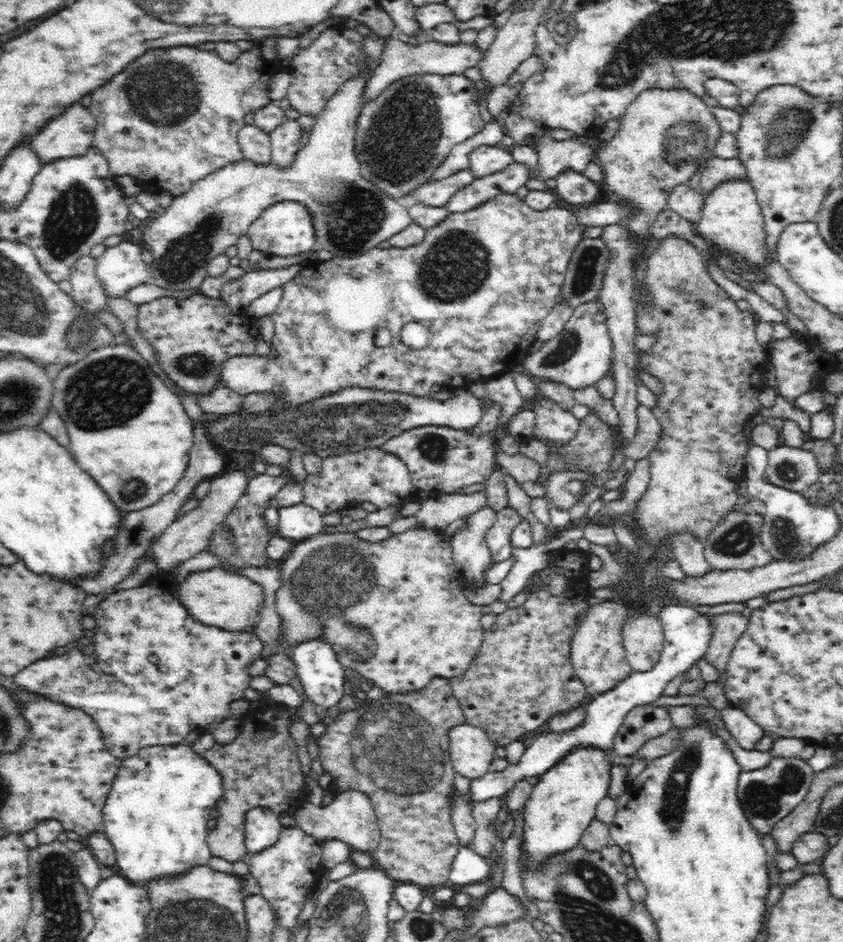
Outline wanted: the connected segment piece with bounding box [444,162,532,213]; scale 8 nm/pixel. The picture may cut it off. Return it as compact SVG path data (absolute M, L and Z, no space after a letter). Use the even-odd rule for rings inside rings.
M512 162L508 168L494 174L474 179L460 188L445 204L448 212L466 212L494 199L496 195L515 193L532 176L531 168L523 162Z

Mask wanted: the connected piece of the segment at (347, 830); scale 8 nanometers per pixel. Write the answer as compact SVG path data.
M356 790L338 794L332 803L319 808L314 808L310 802L303 804L294 817L299 827L310 836L321 841L325 839L342 841L350 845L352 850L363 854L373 854L381 839L380 827L369 797Z

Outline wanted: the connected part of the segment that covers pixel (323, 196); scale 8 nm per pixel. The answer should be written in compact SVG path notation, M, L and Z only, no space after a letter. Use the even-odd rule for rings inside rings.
M368 38L364 42L363 52L367 54L368 68L364 77L354 77L344 83L336 94L328 100L322 112L316 117L307 143L296 153L295 159L287 169L280 169L278 165L259 165L255 161L242 159L227 164L218 172L213 172L202 180L195 182L188 192L172 199L171 204L160 211L158 217L149 222L142 230L145 249L152 255L149 273L153 285L164 290L185 291L198 289L205 280L207 265L214 259L224 257L230 246L235 246L237 240L248 235L249 226L259 218L263 210L282 201L296 201L302 203L313 215L316 242L315 251L326 250L333 257L352 259L362 256L368 250L376 248L381 242L402 232L410 223L411 216L407 208L396 202L388 192L378 188L374 182L366 180L360 172L360 163L355 155L355 126L362 108L362 92L370 68L374 68L380 60L386 39Z

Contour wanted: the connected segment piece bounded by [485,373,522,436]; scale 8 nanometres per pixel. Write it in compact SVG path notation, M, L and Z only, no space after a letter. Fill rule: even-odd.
M504 373L499 378L486 381L485 384L489 398L501 405L498 427L506 436L509 434L509 420L520 412L518 408L522 406L522 397L520 397L510 373Z

